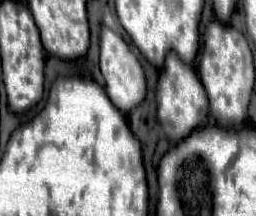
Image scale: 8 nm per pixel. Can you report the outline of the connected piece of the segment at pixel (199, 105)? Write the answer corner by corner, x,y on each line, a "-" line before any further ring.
169,55
169,59
165,59
165,67
157,81
157,119
163,131
167,133
169,139
183,139
201,123
205,123
207,113
209,113
209,103
197,73
185,63
181,63
177,55

